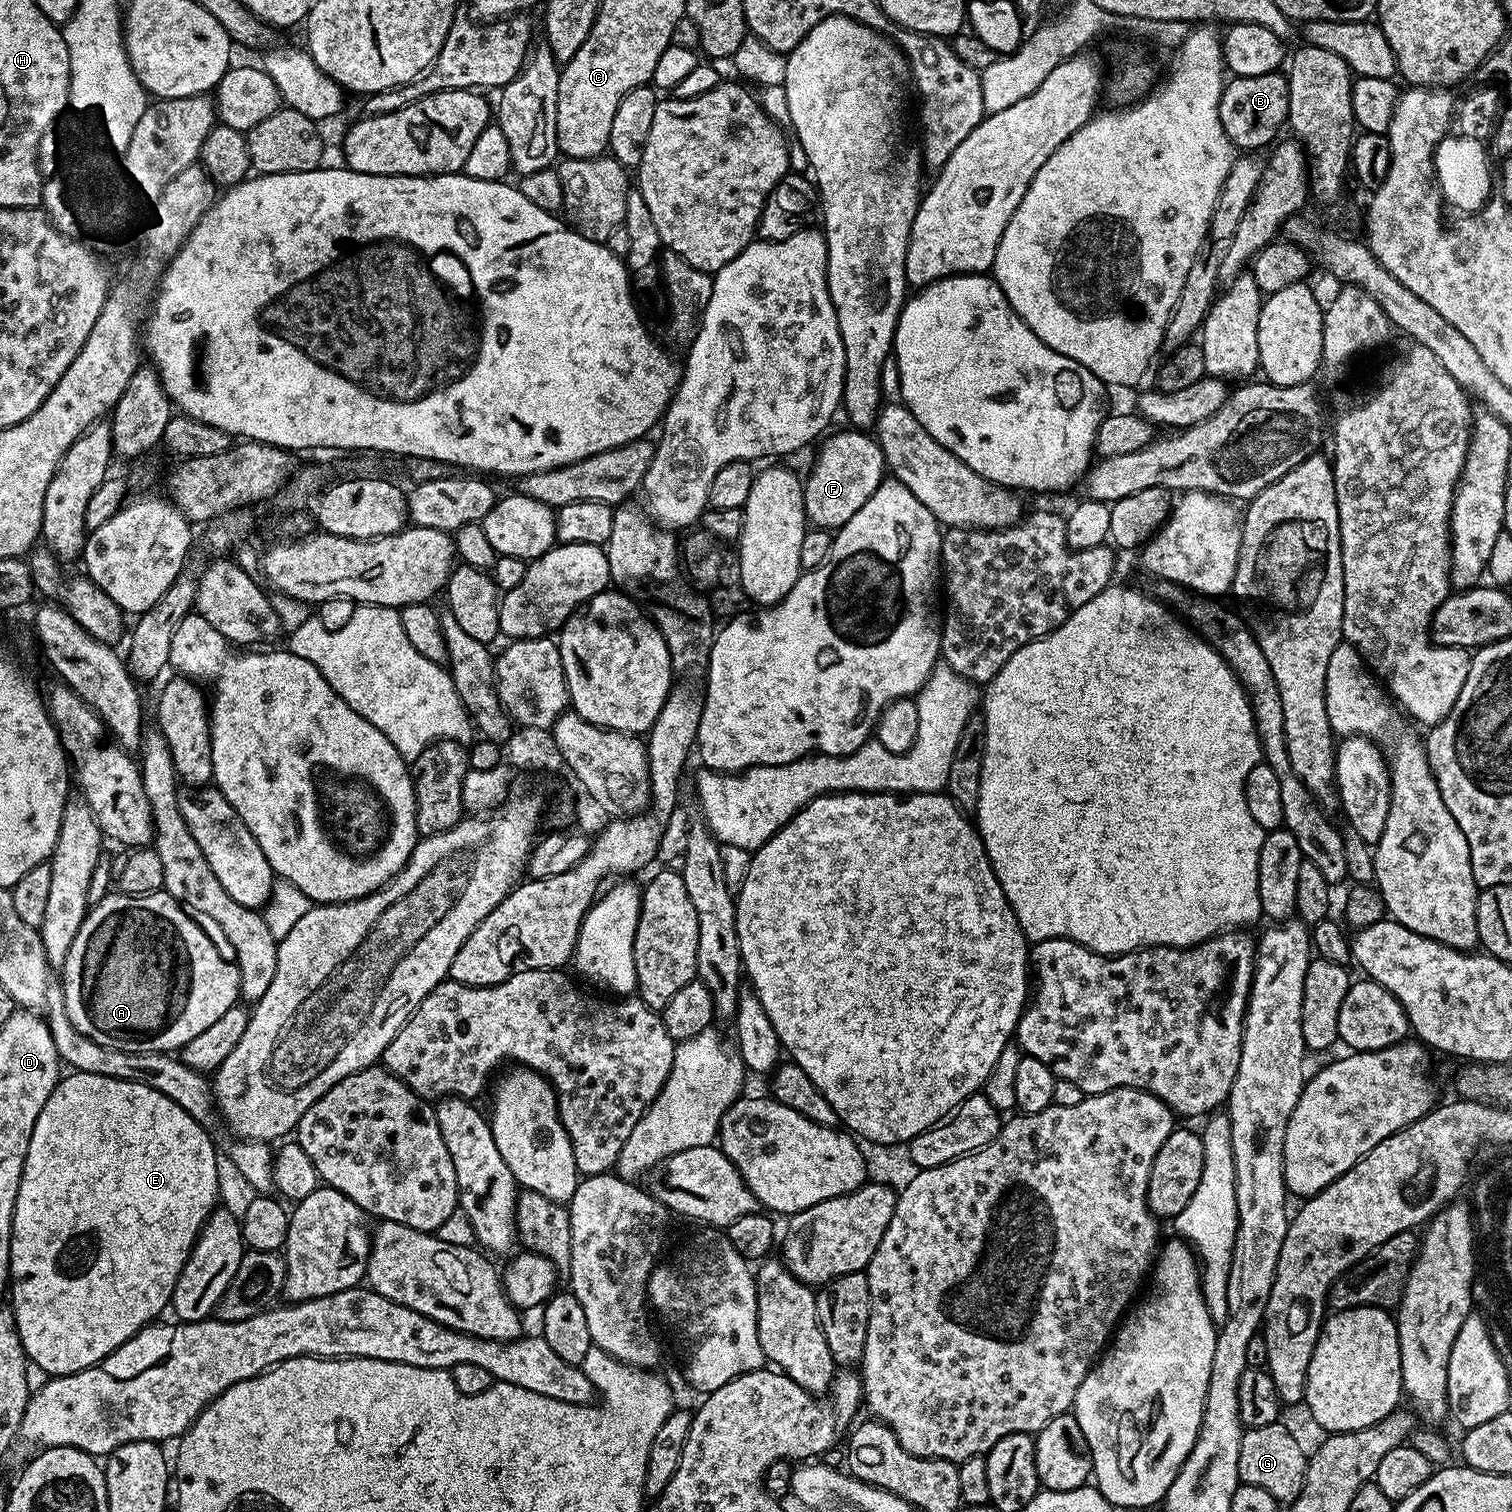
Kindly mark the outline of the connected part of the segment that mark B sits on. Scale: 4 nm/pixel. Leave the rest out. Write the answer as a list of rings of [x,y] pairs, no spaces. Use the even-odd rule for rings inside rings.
[[[1277,70],[1257,76],[1232,76],[1224,85],[1224,93],[1220,95],[1218,114],[1222,130],[1226,130],[1226,138],[1230,138],[1238,150],[1252,154],[1255,148],[1267,149],[1281,135],[1280,127],[1283,129],[1288,119],[1287,75]]]

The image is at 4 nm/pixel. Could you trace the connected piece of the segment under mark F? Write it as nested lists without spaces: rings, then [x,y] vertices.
[[[833,431],[823,437],[812,473],[803,481],[804,515],[817,528],[838,530],[848,524],[850,518],[866,506],[866,498],[870,498],[886,479],[886,465],[879,444],[867,431],[848,431],[852,432]]]

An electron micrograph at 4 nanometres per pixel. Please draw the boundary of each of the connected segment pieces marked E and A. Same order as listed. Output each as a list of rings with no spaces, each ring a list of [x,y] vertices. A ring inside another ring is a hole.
[[[73,1071],[71,1074],[65,1075],[57,1084],[56,1088],[50,1094],[50,1098],[46,1102],[46,1106],[42,1106],[42,1114],[38,1114],[38,1122],[34,1122],[34,1134],[30,1138],[30,1150],[26,1154],[26,1166],[22,1170],[22,1189],[30,1190],[36,1188],[36,1212],[32,1208],[23,1209],[22,1227],[19,1229],[19,1239],[24,1239],[26,1243],[32,1244],[36,1240],[36,1312],[16,1313],[16,1325],[18,1326],[18,1334],[22,1338],[22,1346],[24,1353],[28,1355],[31,1363],[42,1366],[42,1370],[48,1372],[49,1377],[69,1376],[75,1372],[81,1372],[87,1368],[97,1367],[101,1362],[107,1360],[109,1354],[114,1350],[118,1350],[118,1346],[122,1346],[134,1334],[138,1334],[147,1328],[149,1324],[157,1319],[156,1316],[163,1308],[169,1307],[172,1291],[178,1282],[178,1278],[182,1274],[182,1266],[186,1266],[188,1255],[192,1253],[192,1247],[196,1245],[196,1238],[200,1234],[201,1228],[207,1222],[209,1216],[216,1211],[220,1196],[220,1164],[216,1161],[216,1148],[212,1145],[209,1129],[203,1128],[194,1118],[190,1118],[190,1114],[186,1114],[186,1110],[182,1110],[182,1106],[178,1106],[178,1102],[174,1102],[170,1098],[166,1098],[166,1094],[162,1094],[158,1090],[154,1090],[150,1086],[142,1086],[142,1082],[126,1082],[118,1078],[106,1078],[98,1074],[90,1074],[89,1072]]]
[[[163,890],[151,892],[145,896],[109,894],[103,896],[96,904],[91,905],[78,930],[78,935],[75,936],[74,942],[70,942],[70,950],[62,965],[64,1009],[76,1031],[86,1034],[86,1038],[98,1042],[104,1048],[113,1048],[119,1052],[166,1052],[172,1054],[184,1048],[186,1042],[190,1042],[190,1038],[195,1038],[197,1034],[202,1034],[202,1030],[207,1030],[213,1022],[218,1022],[218,1018],[222,1018],[222,1014],[226,1014],[226,1010],[237,1007],[238,1001],[241,999],[240,967],[231,959],[224,960],[223,954],[216,949],[215,942],[191,918],[193,919],[186,911],[185,905]]]

